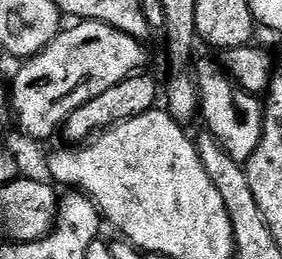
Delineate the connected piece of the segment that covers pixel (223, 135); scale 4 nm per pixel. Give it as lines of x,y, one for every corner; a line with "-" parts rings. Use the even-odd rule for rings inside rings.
204,59
195,64
194,74
197,83
200,84
200,115
204,119
203,126
218,140
222,149
234,157
234,161
241,165
247,164
248,158
258,149
258,143
262,141
262,129
264,128
264,104
257,96
246,93
241,87
236,86
227,74
222,70
219,62
211,63

